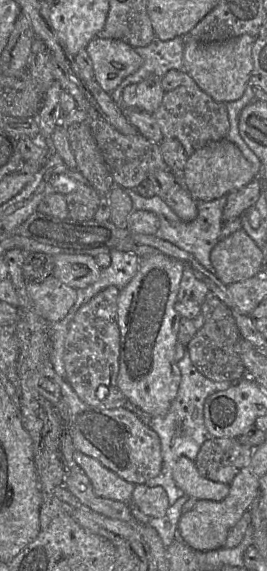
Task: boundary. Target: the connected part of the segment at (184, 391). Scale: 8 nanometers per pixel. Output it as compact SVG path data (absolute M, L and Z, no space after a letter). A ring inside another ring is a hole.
M185 349L183 358L177 361L180 370L180 383L176 397L172 401L166 415L152 417L149 427L157 433L161 444L162 469L160 473L148 480L145 484L148 487L162 487L168 496L169 505L173 505L177 499L185 493L176 486L173 480L173 468L176 461L185 456L195 460L201 445L213 438L204 423L204 403L213 393L222 391L231 386L234 382L215 382L204 377L192 364L188 351Z

